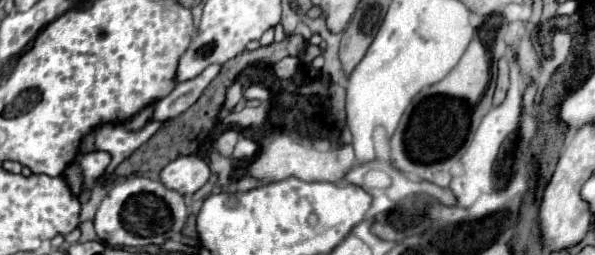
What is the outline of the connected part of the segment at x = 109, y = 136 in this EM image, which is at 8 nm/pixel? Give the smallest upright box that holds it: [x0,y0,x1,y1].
[95,120,160,174]

